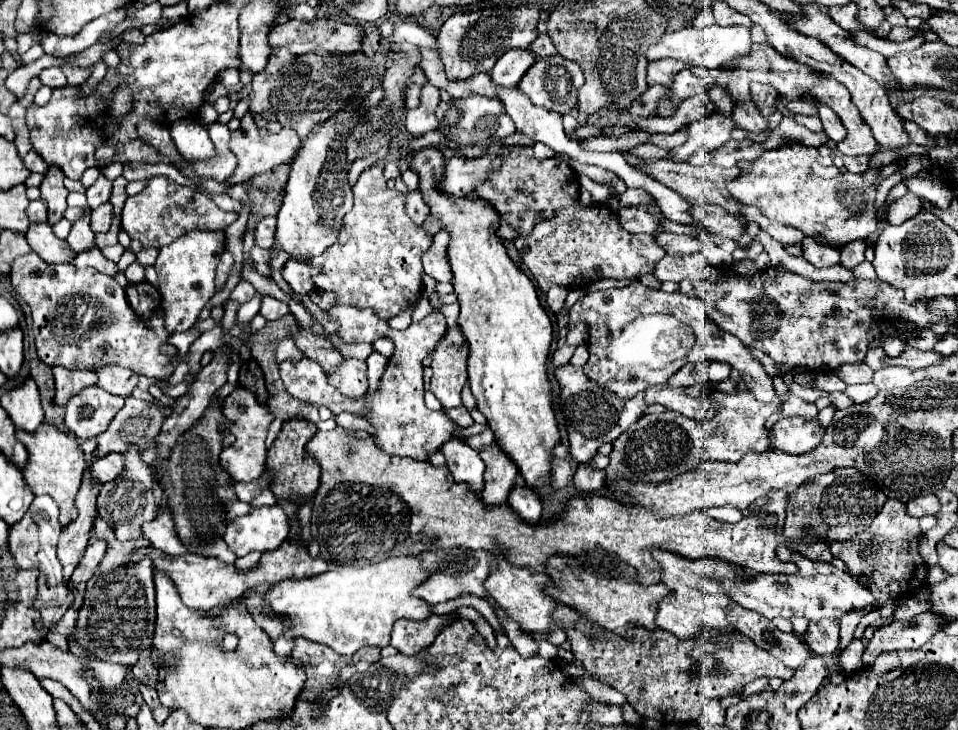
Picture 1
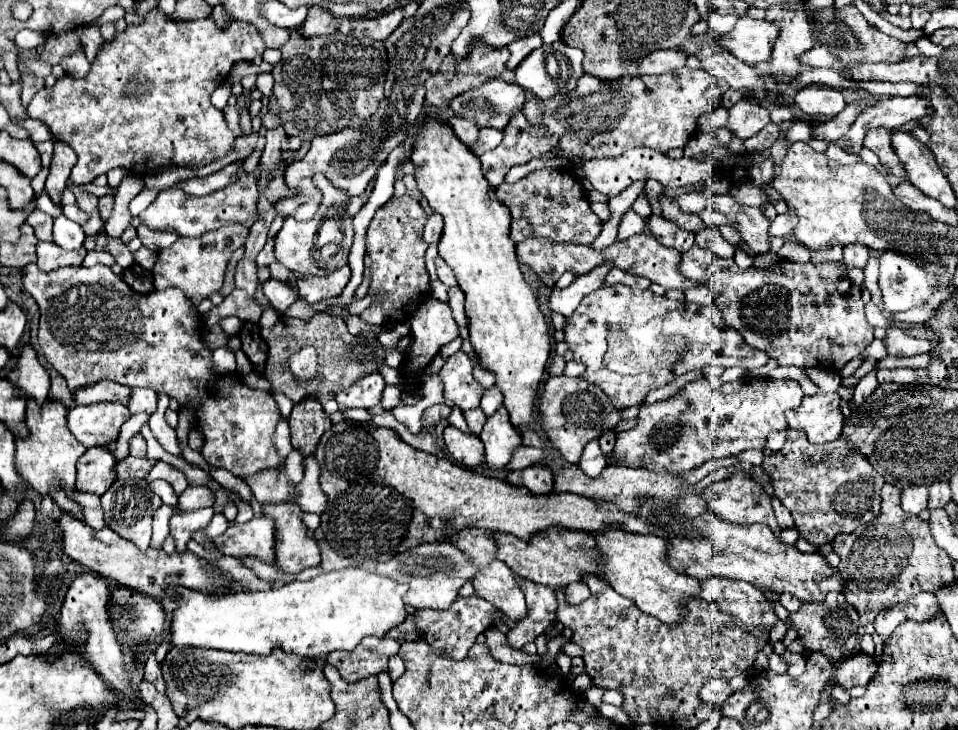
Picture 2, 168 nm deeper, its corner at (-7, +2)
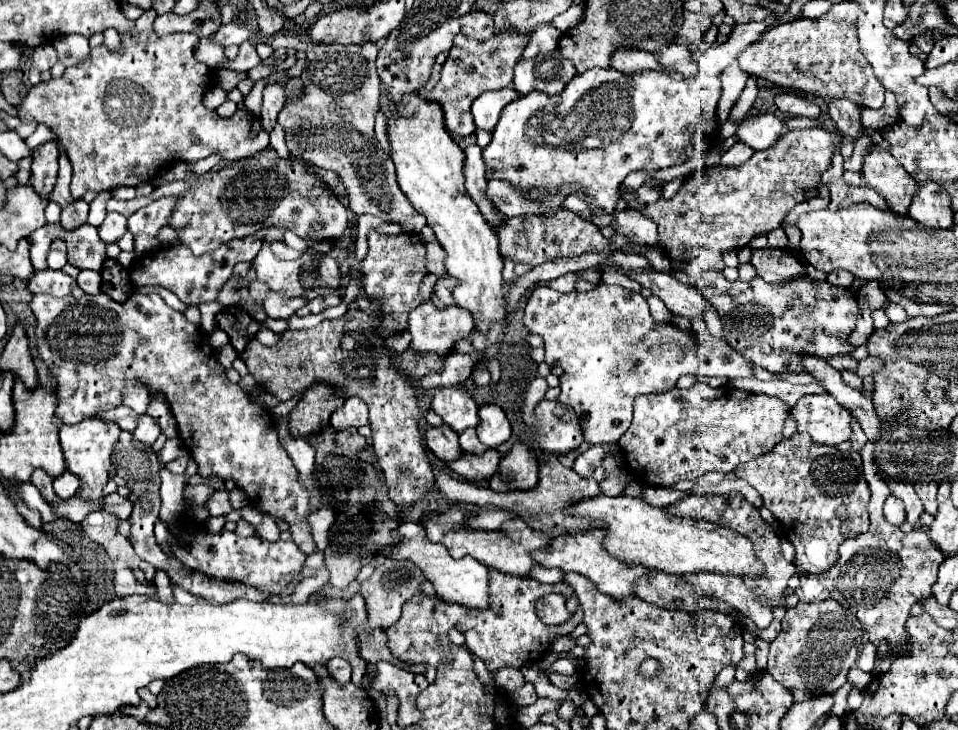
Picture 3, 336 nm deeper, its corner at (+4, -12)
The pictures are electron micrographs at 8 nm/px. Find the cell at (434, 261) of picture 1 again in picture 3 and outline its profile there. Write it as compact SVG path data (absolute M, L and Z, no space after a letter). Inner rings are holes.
M439 277L439 279L435 281L435 285L433 285L433 291L437 293L437 297L439 297L445 305L453 305L453 295L451 295L453 283L457 283L457 279L453 279L453 277Z

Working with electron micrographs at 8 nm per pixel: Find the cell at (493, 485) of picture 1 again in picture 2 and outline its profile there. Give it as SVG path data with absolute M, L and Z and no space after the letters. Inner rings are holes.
M500 405L498 411L488 417L484 431L480 433L480 441L486 447L486 463L490 469L502 469L512 459L514 449L522 445L520 429L512 429L504 405Z

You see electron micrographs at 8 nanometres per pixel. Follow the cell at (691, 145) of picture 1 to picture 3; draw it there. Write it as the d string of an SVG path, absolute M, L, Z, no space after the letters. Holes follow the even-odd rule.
M759 113L759 115L745 117L741 125L737 127L735 135L739 137L739 141L749 145L751 149L761 151L771 147L777 141L777 137L781 137L783 131L785 131L785 125L777 115Z

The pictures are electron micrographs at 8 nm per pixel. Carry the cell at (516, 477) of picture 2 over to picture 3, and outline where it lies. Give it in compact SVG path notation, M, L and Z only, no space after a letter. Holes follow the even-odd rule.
M515 443L511 451L501 459L501 471L489 481L495 493L531 491L539 483L539 469L535 453L525 443Z

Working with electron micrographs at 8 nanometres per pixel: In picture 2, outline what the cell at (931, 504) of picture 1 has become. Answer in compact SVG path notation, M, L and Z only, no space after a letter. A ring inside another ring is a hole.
M922 485L922 487L908 487L908 489L902 489L900 493L900 503L902 503L902 509L906 513L914 513L918 515L920 511L924 511L928 507L928 489Z

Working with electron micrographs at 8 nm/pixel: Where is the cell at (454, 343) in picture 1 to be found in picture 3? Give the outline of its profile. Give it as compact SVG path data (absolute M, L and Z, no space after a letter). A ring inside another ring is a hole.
M439 387L431 399L431 409L457 433L479 423L479 407L461 387Z

